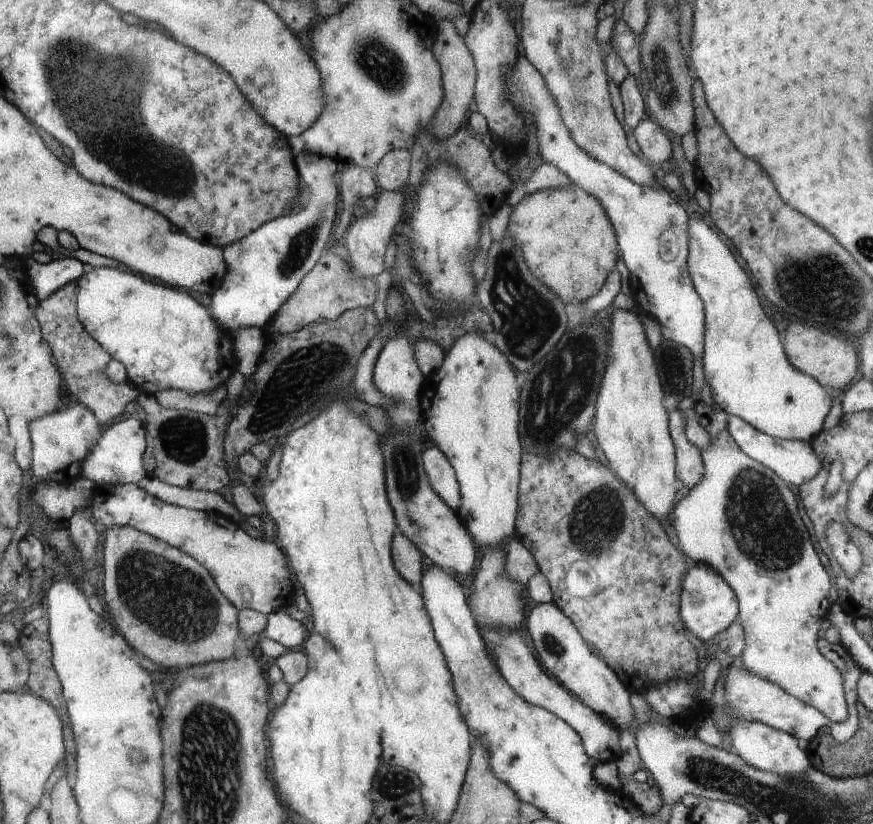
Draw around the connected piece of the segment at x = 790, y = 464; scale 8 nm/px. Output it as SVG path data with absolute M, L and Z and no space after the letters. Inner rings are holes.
M730 415L727 432L747 457L756 460L759 464L766 466L776 475L779 475L788 487L800 487L802 484L811 482L820 473L821 463L814 453L810 442L769 436L759 432L744 420L733 415Z

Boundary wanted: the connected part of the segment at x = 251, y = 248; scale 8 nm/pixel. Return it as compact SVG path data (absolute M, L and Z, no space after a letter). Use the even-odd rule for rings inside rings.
M300 152L296 166L302 180L310 188L306 210L292 216L277 217L255 232L224 249L225 276L211 296L210 316L224 322L226 332L238 328L262 329L271 323L282 304L298 290L304 276L314 268L329 246L332 224L336 220L336 200L339 192L334 174L339 164L326 156Z

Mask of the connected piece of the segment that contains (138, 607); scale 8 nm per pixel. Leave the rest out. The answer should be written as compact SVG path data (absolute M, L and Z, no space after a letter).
M131 527L110 528L104 540L104 600L128 644L164 668L234 658L239 635L237 609L218 590L210 572L192 556Z

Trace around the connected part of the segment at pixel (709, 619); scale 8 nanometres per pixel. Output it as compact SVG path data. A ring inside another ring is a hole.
M694 564L685 575L679 614L685 627L703 642L718 639L739 617L739 603L732 588L708 564Z

